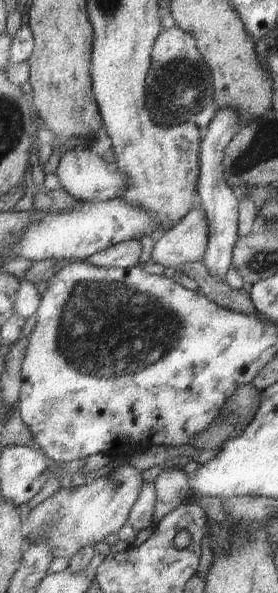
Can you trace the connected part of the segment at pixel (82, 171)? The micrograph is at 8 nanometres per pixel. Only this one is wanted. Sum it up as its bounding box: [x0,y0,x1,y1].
[55,147,128,204]

